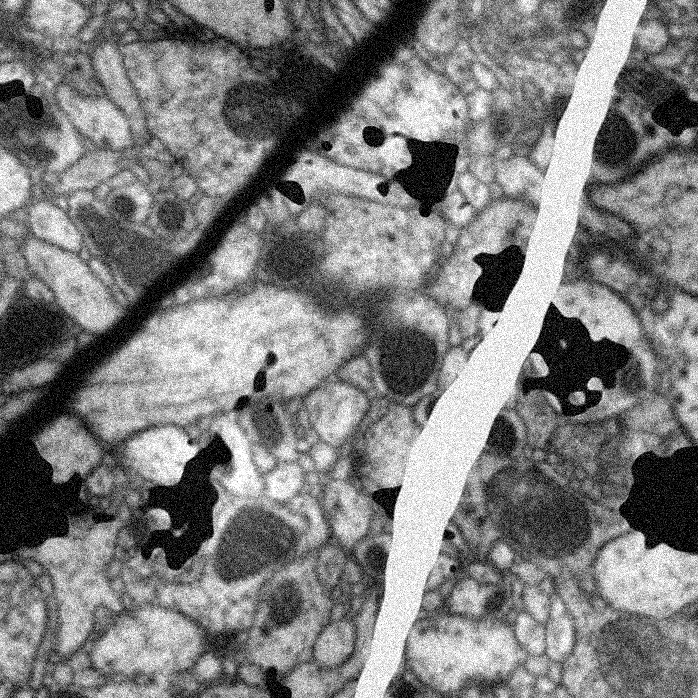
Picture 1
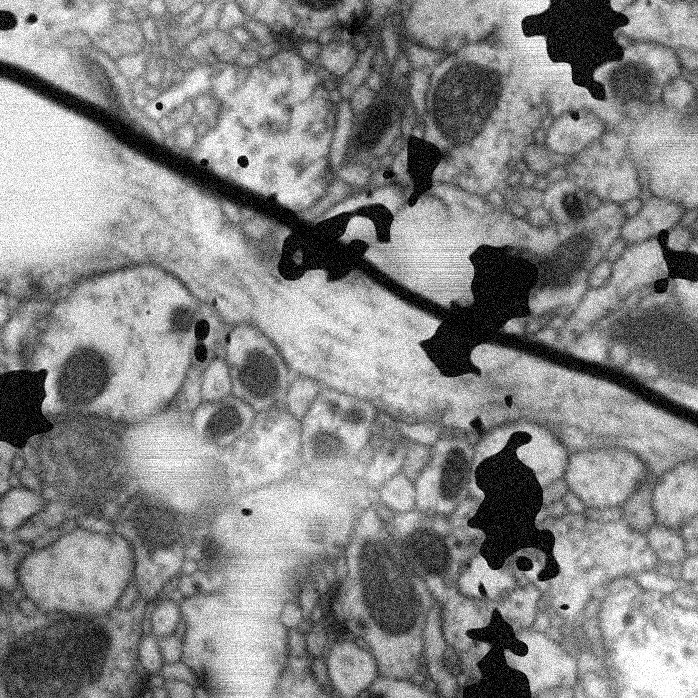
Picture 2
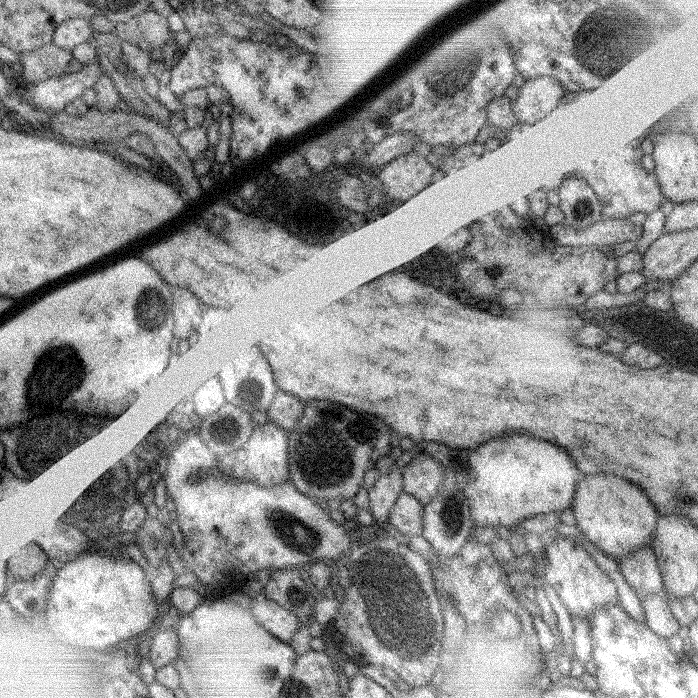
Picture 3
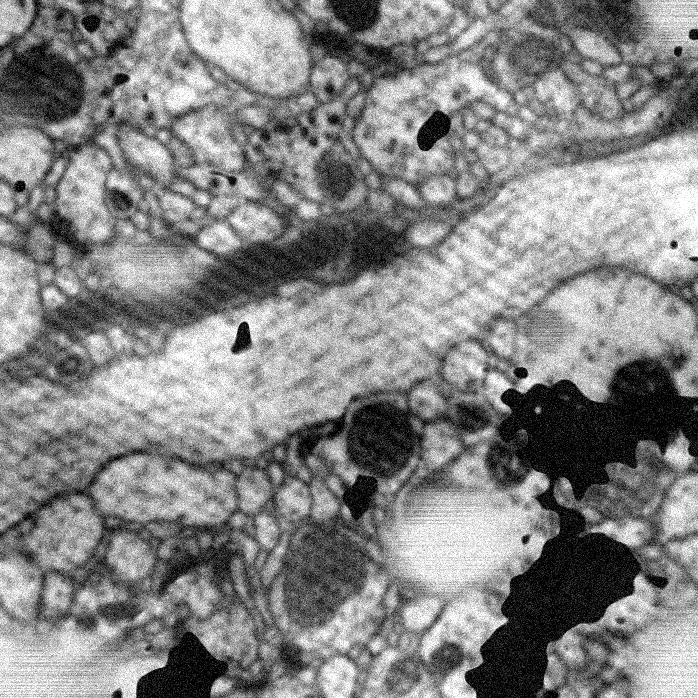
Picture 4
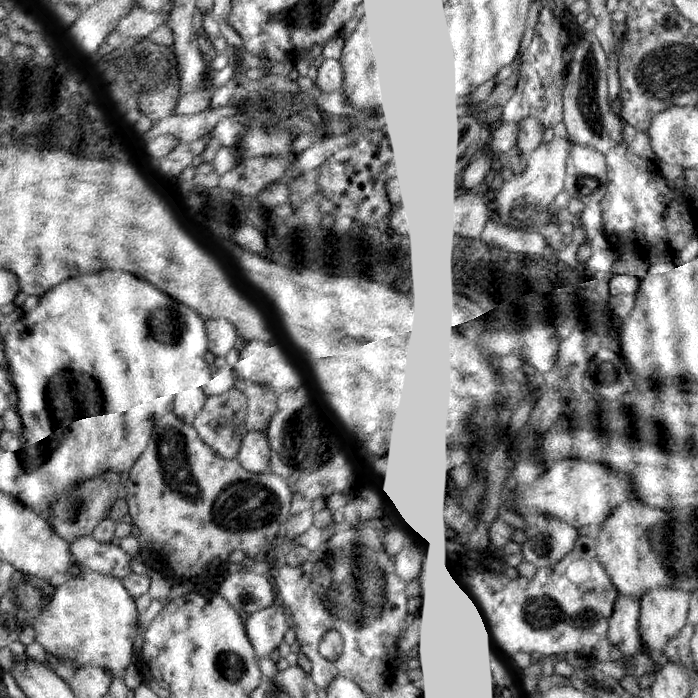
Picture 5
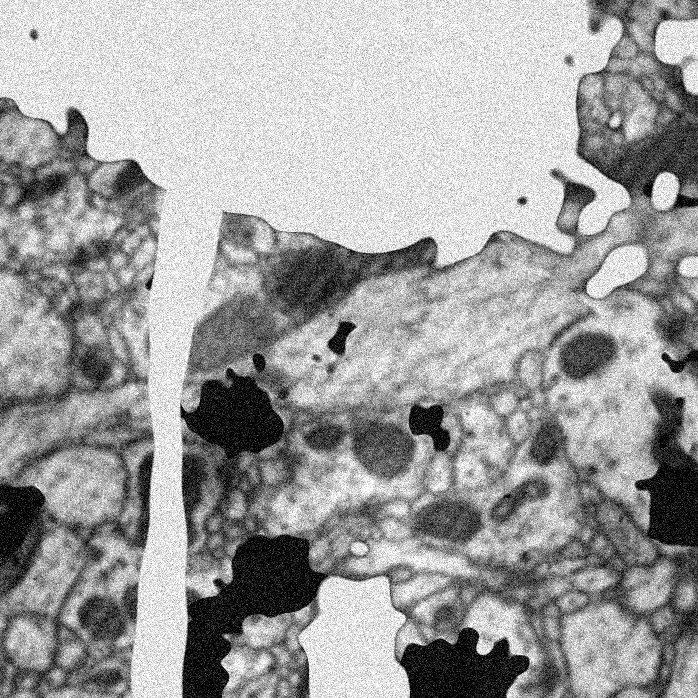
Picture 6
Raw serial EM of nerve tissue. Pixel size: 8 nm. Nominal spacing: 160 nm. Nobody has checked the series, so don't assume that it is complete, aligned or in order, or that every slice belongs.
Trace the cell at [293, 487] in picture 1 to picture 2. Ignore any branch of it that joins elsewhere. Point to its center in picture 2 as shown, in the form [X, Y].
[397, 493]

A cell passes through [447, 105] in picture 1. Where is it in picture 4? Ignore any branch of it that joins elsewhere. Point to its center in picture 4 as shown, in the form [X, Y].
[403, 131]

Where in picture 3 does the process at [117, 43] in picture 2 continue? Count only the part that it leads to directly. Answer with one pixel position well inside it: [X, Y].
[150, 31]

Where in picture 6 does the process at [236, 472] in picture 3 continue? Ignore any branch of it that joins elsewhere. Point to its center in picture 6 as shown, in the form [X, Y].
[438, 480]

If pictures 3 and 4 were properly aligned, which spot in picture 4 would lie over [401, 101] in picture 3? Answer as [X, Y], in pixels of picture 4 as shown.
[263, 146]

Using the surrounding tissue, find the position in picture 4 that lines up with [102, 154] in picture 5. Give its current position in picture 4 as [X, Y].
[622, 164]

